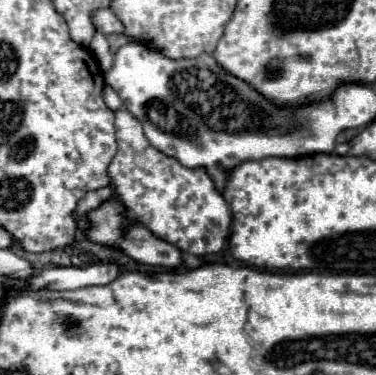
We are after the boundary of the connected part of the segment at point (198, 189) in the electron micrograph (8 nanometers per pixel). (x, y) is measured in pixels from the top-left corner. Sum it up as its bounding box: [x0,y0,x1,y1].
[76,109,230,255]

